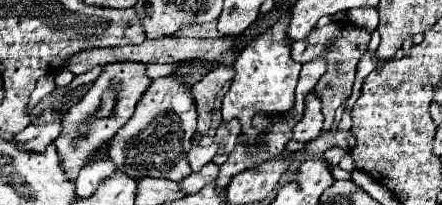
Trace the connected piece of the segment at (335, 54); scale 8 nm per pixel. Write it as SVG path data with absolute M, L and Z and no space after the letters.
M331 21L329 25L325 25L321 29L313 29L311 37L307 37L303 41L291 41L289 39L289 43L293 45L291 55L295 61L299 61L299 63L307 63L313 59L325 59L327 61L327 71L323 73L323 77L319 79L319 83L313 89L321 101L321 111L325 117L325 125L323 125L321 133L329 133L329 129L333 125L335 109L343 103L343 99L347 99L351 95L351 87L355 81L355 73L357 73L357 63L367 51L369 37L371 37L371 33L367 29L361 29L353 23Z

